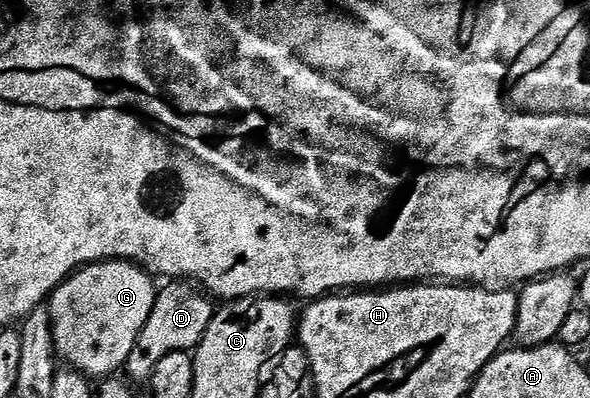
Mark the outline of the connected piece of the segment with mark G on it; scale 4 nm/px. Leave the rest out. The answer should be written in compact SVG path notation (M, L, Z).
M124 260L95 262L70 274L47 302L58 359L66 367L73 367L93 380L105 380L116 375L116 370L128 363L139 340L139 332L143 332L143 324L147 324L147 316L151 316L151 308L155 308L159 286L153 282L156 282L154 275L144 266Z

